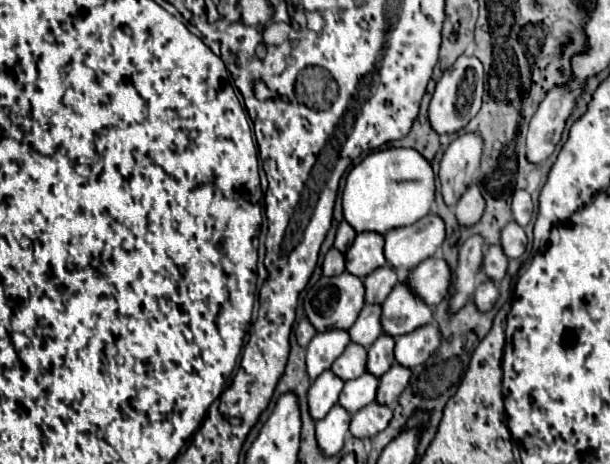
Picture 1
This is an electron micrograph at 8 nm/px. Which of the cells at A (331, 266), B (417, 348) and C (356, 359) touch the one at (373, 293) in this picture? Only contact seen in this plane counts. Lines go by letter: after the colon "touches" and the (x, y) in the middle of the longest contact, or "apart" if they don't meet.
A: apart
B: apart
C: apart

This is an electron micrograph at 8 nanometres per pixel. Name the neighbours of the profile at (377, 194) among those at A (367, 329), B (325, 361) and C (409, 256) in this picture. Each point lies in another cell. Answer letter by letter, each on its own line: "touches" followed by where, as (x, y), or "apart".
A: apart
B: apart
C: touches (407, 225)

